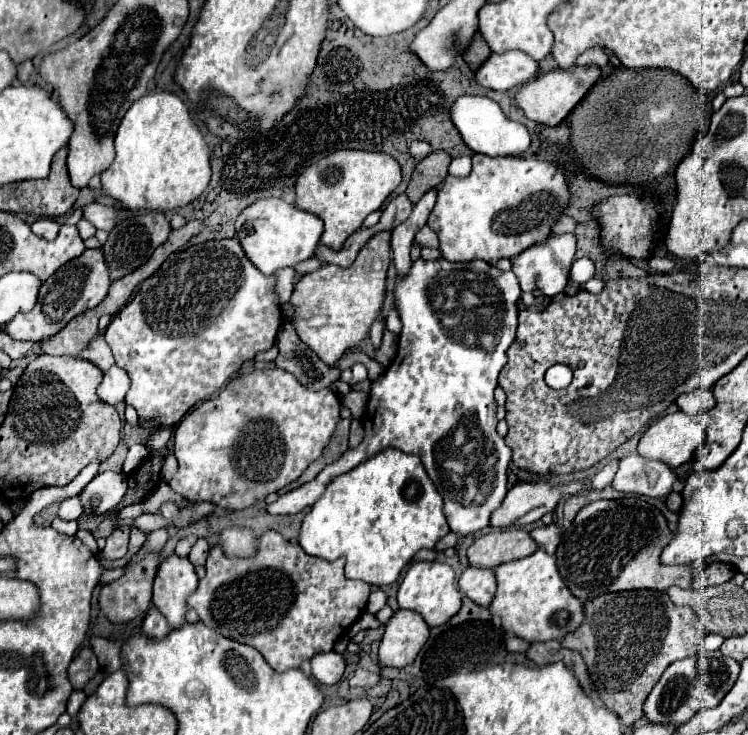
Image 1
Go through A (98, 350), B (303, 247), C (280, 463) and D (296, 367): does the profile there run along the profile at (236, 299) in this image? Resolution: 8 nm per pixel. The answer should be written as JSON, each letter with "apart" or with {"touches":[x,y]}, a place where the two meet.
{"A":{"touches":[109,347]},"B":{"touches":[251,261]},"C":{"touches":[215,392]},"D":{"touches":[278,331]}}

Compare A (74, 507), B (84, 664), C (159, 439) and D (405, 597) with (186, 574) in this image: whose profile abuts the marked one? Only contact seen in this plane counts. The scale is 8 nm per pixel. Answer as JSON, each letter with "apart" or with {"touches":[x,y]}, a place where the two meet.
{"A":"apart","B":"apart","C":"apart","D":"apart"}

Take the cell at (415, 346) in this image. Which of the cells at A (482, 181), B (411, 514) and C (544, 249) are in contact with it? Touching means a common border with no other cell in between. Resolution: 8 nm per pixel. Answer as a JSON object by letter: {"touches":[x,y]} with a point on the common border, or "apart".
{"A":{"touches":[468,261]},"B":{"touches":[401,451]},"C":{"touches":[517,280]}}

